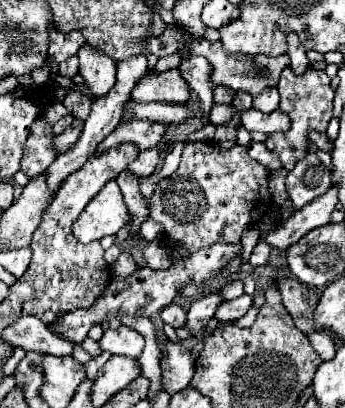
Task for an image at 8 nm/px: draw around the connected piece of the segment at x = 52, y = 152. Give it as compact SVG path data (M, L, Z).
M37 116L23 148L21 170L29 178L33 178L37 176L37 172L45 172L55 158L57 158L57 150L53 148L51 126L43 120L43 116Z

